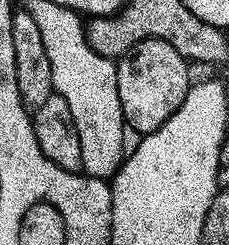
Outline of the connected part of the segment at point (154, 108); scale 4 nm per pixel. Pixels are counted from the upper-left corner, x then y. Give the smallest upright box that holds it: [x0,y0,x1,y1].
[116,39,189,134]

